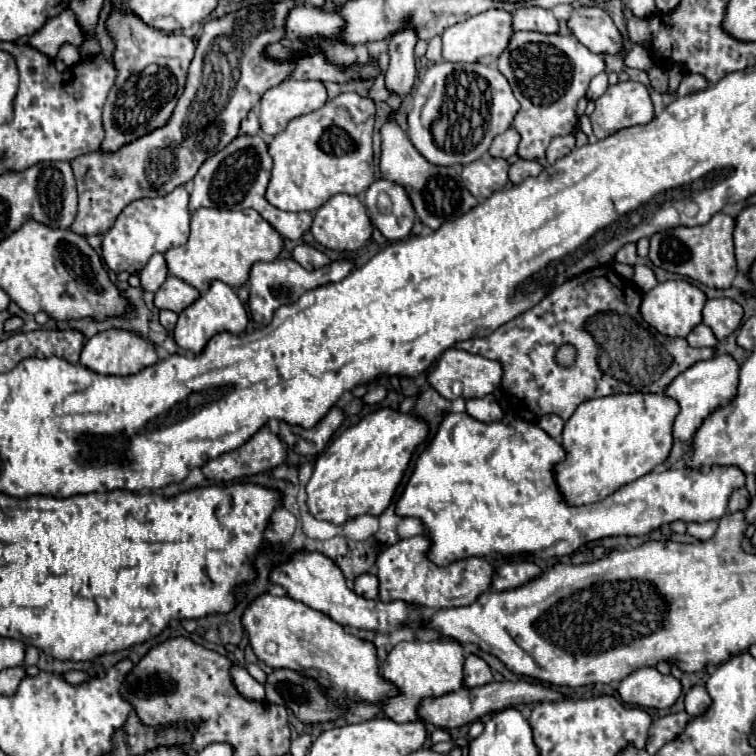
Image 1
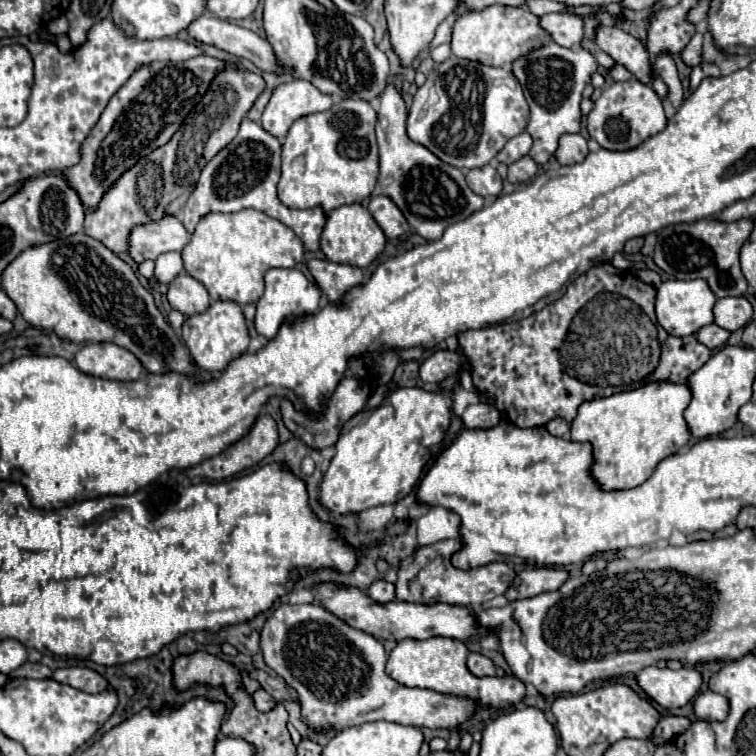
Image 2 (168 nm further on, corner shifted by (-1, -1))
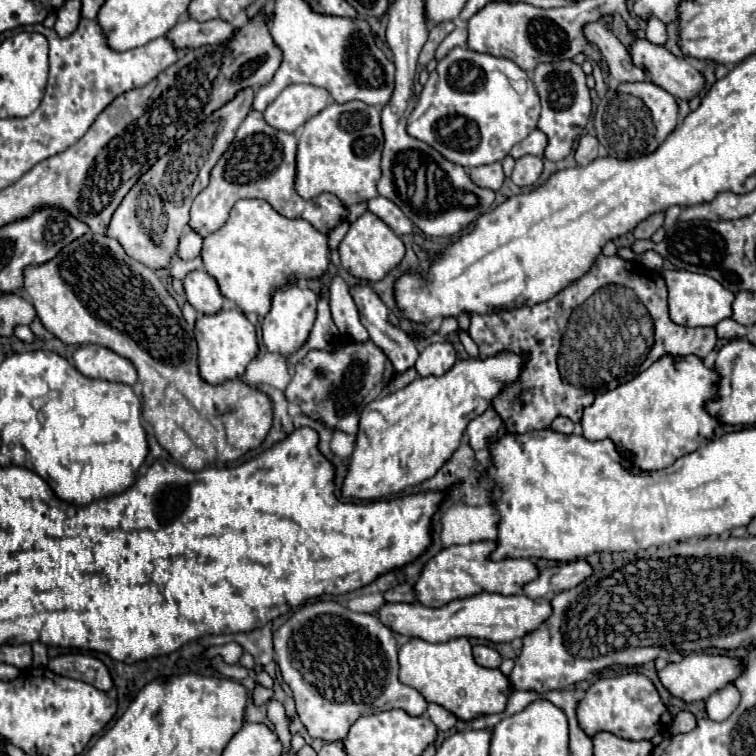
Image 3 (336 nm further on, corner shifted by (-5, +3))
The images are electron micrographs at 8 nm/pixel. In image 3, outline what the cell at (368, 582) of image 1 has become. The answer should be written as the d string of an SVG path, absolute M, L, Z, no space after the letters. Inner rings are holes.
M408 583L396 585L394 589L386 591L384 597L388 603L414 603L416 601L416 593L414 593L412 585L408 585Z

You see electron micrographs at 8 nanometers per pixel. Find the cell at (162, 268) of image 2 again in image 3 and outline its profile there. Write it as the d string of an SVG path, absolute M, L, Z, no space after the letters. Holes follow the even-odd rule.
M188 229L182 239L180 239L180 247L178 247L178 257L180 259L194 259L200 255L202 249L202 235L198 235L196 231Z

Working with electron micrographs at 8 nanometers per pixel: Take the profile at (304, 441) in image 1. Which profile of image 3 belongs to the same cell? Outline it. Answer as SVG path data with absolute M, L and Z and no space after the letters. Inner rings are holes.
M368 339L366 343L340 345L334 351L310 349L306 357L296 365L296 373L284 393L288 401L302 407L302 413L318 411L328 427L346 433L356 433L360 413L370 401L380 395L392 375L392 363L384 355L384 351Z

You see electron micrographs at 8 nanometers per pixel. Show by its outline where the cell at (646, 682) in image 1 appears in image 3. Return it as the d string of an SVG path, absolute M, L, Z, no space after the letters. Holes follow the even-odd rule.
M690 653L684 655L678 663L668 663L662 671L658 671L658 677L662 685L678 699L684 699L686 703L692 701L704 701L712 693L724 689L726 685L734 683L736 677L742 673L742 659L740 657L728 657L728 655L708 655L708 653Z

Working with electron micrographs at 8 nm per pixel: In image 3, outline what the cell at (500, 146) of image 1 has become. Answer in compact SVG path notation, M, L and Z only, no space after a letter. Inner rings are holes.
M536 129L536 131L532 131L524 141L516 143L516 145L512 147L510 155L512 155L514 159L520 159L520 157L524 157L524 155L542 157L546 145L548 145L548 137L546 137L540 129Z

